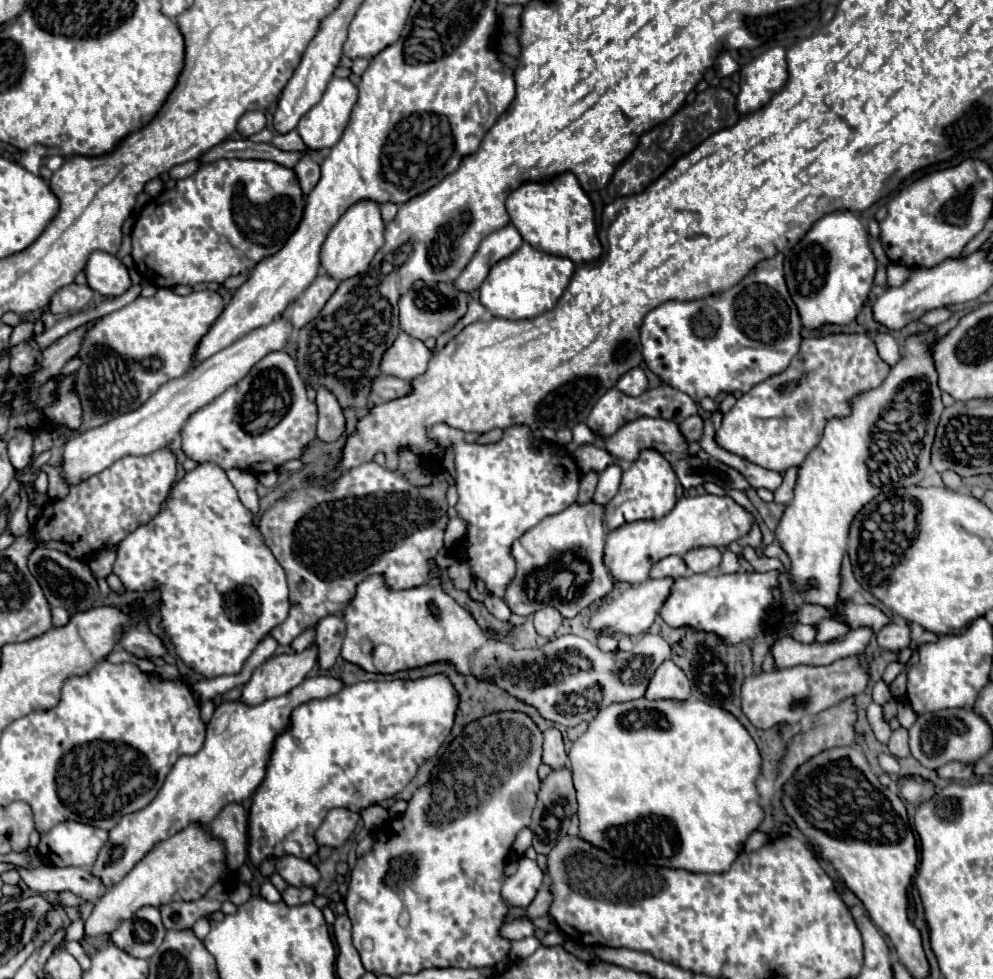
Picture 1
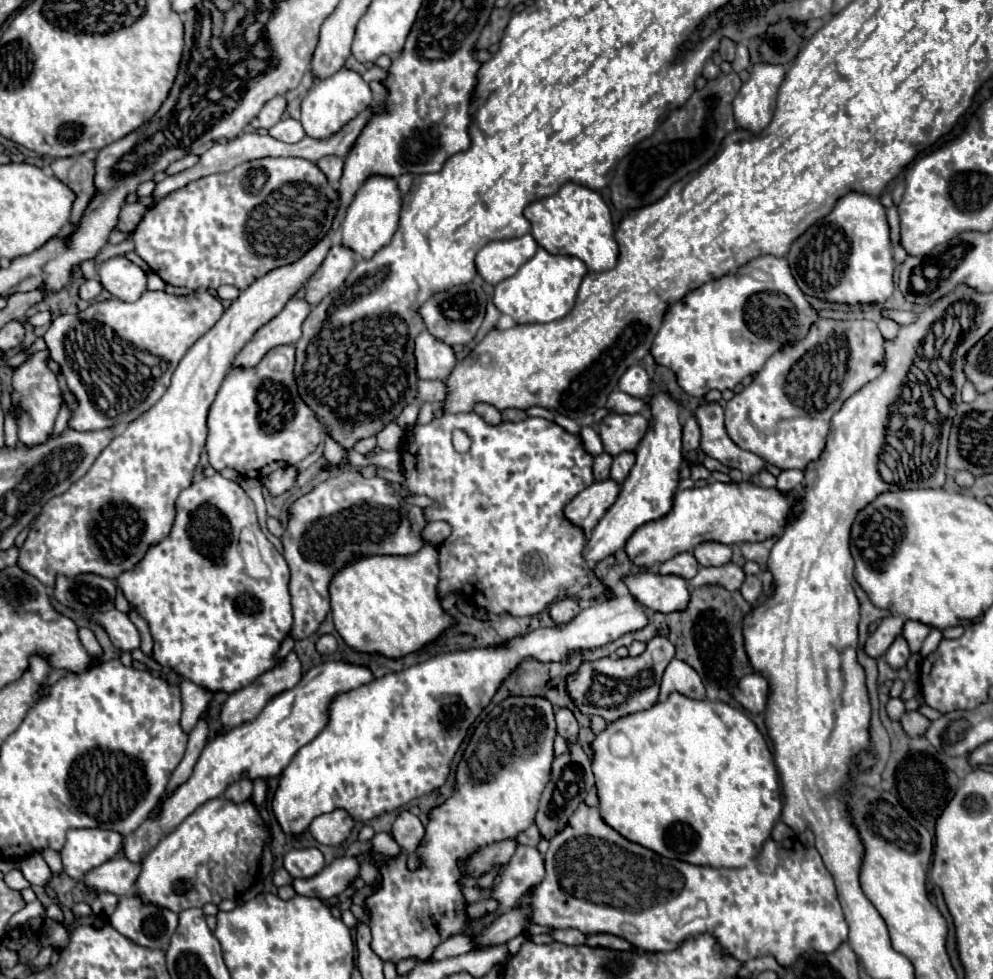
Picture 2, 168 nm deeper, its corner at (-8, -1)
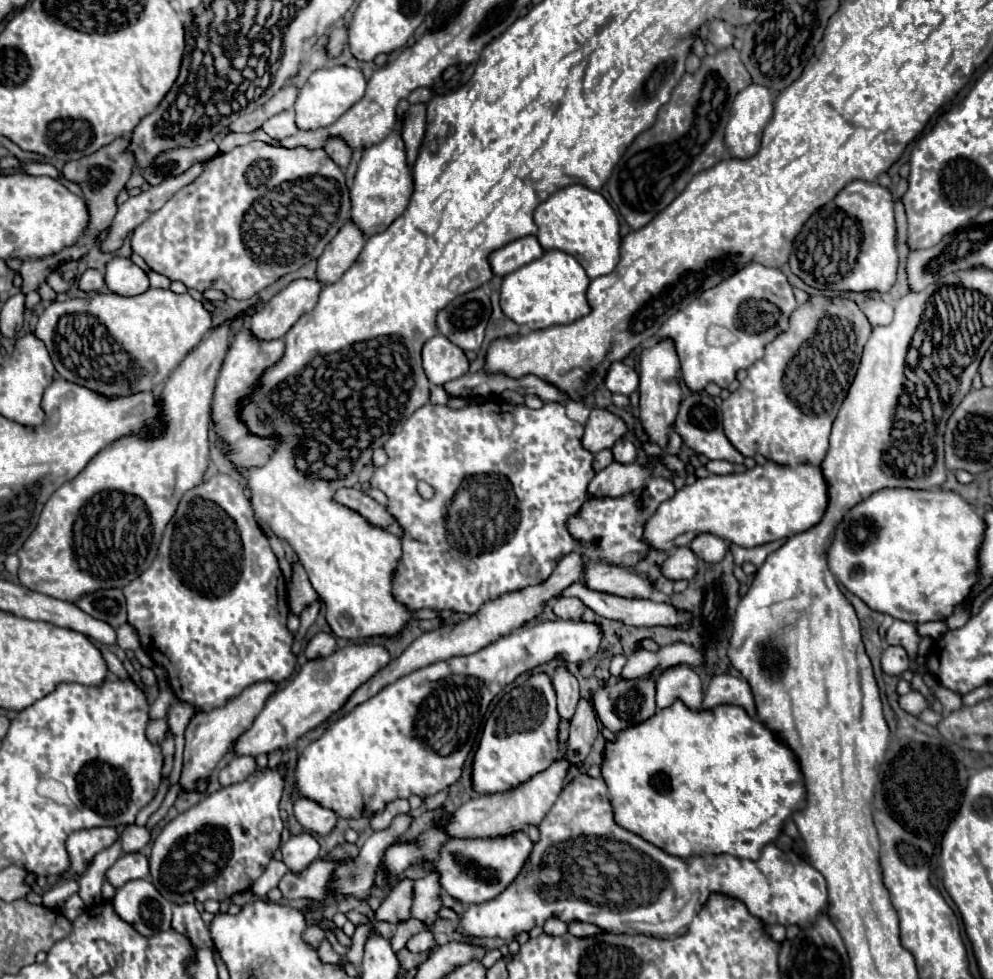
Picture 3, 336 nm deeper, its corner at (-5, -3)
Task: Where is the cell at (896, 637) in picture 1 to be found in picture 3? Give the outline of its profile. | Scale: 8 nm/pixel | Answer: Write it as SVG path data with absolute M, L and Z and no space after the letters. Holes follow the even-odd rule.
M889 646L881 656L883 672L889 676L901 676L909 668L909 658L905 648L901 646Z

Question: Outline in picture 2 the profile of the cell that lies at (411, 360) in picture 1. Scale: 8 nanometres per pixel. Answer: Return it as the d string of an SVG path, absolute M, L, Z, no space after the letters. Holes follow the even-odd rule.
M424 330L416 338L416 370L418 378L426 380L446 380L456 366L456 354L452 346L434 338Z

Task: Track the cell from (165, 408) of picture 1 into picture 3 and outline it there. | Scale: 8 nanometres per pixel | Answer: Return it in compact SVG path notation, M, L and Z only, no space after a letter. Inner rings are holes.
M295 280L283 292L273 296L251 318L253 336L257 340L279 340L289 328L317 304L321 284L317 280Z

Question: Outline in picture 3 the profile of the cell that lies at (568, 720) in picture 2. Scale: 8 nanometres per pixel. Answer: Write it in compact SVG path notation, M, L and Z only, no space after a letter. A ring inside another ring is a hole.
M559 668L553 676L553 688L557 692L557 712L563 720L571 720L575 714L575 708L579 704L579 684L573 674L569 674L565 668Z

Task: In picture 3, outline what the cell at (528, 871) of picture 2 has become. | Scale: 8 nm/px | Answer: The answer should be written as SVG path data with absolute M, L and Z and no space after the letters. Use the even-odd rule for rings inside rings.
M515 832L507 838L495 838L495 840L453 838L441 848L441 858L437 862L427 862L423 866L427 870L437 868L441 872L443 890L461 904L471 906L497 898L517 878L517 874L525 866L525 860L529 860L531 850L533 850L533 842L525 832Z

